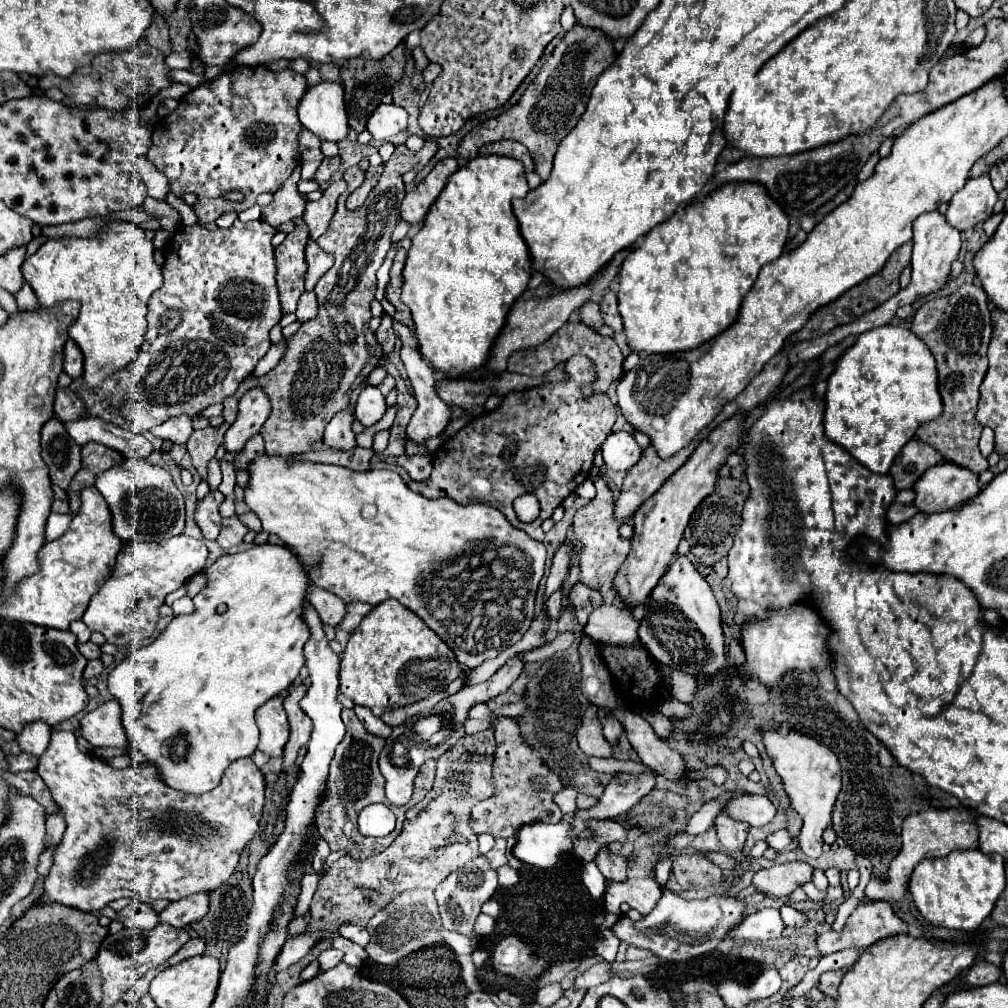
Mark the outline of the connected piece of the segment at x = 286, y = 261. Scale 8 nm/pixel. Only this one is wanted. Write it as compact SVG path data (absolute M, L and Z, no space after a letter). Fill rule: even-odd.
M299 218L295 222L295 230L287 234L285 242L277 246L275 260L277 260L277 288L283 312L295 312L297 300L303 294L303 276L305 276L305 244L309 240L309 230L305 222Z

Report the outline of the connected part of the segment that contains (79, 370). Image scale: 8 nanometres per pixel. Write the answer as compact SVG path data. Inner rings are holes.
M67 340L67 346L65 346L65 372L71 376L71 378L79 378L83 374L83 354L79 350L79 346L71 340Z

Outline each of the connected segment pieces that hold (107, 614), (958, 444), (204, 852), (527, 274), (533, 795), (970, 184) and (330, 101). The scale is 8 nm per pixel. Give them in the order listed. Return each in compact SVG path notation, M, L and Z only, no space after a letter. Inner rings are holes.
M185 534L161 542L125 542L117 554L111 578L91 598L83 622L115 646L149 638L157 628L159 608L165 596L181 588L193 574L199 574L205 568L207 554L209 550L201 540Z
M961 284L953 294L927 300L913 318L911 330L933 352L939 372L939 394L943 398L943 414L917 428L915 438L933 446L947 462L963 466L973 474L989 468L977 444L981 424L975 420L979 386L987 374L987 346L991 340L991 304L985 292L975 284Z
M51 732L51 742L49 748L45 750L45 754L39 758L39 766L37 766L39 776L43 778L43 782L49 786L53 800L61 806L61 810L65 812L65 822L67 822L67 830L63 834L63 840L59 844L59 850L55 852L55 862L53 868L49 872L49 876L45 878L45 892L37 902L59 902L59 904L67 904L71 908L79 908L83 912L99 912L101 908L105 908L109 902L117 900L117 898L133 898L139 902L155 902L155 900L181 900L189 894L201 892L201 890L215 890L217 886L221 886L235 870L241 852L249 846L249 842L253 840L257 828L259 828L259 820L263 816L263 806L265 806L265 776L261 772L259 766L253 764L251 758L239 758L235 760L227 772L221 778L221 784L205 794L187 794L187 792L179 792L171 786L167 786L163 782L163 778L159 778L159 768L153 762L143 762L141 766L127 766L123 770L113 768L109 762L105 762L103 758L89 754L89 752L81 752L75 740L73 732Z
M477 156L449 178L445 190L427 212L425 226L411 240L413 244L403 270L401 300L413 314L423 358L445 378L459 378L477 368L485 368L513 302L529 286L533 274L531 254L523 236L519 236L519 224L511 210L511 200L523 198L527 192L529 188L521 162L503 156Z
M501 718L493 724L495 738L497 738L497 752L493 760L493 786L495 796L479 802L471 810L471 830L475 834L491 834L495 838L509 838L515 836L517 830L525 824L533 822L561 822L563 814L559 806L553 802L553 796L565 788L561 774L549 768L539 750L529 746L519 732L519 726L511 718Z
M989 176L969 178L967 184L949 202L949 210L945 214L947 222L959 232L975 228L991 216L997 200L999 196L991 186Z
M321 82L317 86L311 86L299 106L299 120L321 140L345 140L349 124L343 88L335 82Z

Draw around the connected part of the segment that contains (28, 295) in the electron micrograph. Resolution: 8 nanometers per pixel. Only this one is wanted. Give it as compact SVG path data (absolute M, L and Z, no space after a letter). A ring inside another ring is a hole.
M23 282L21 290L15 294L15 300L17 300L19 310L23 310L23 312L33 312L33 310L37 310L35 294L33 294L33 290L31 290L31 286L29 286L27 282Z

